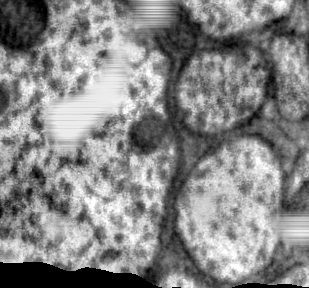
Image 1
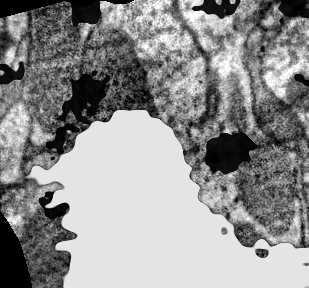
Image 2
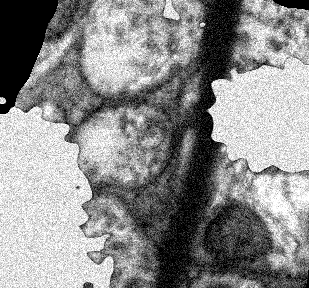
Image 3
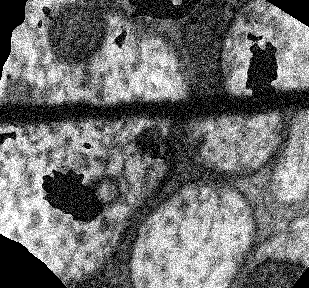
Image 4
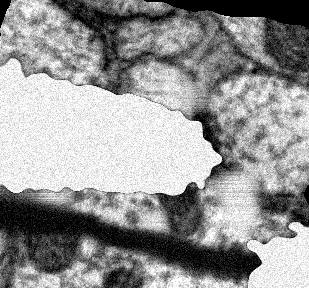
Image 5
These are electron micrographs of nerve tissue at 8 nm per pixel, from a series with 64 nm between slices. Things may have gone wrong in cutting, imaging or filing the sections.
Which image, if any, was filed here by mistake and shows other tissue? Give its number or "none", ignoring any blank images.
2

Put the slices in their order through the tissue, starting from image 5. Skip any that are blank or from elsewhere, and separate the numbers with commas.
5, 3, 1, 4

